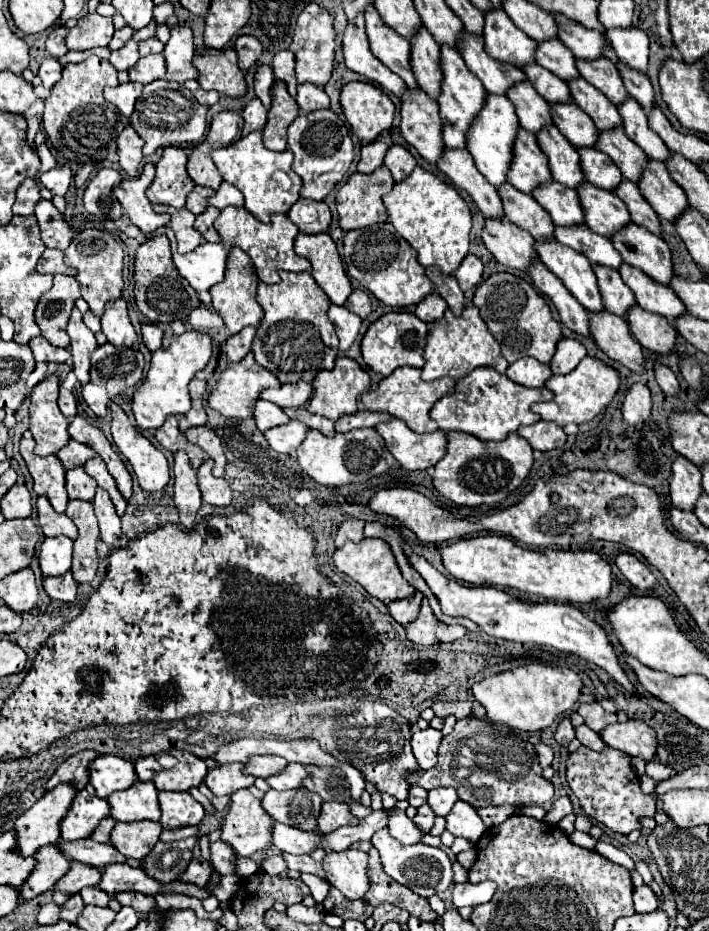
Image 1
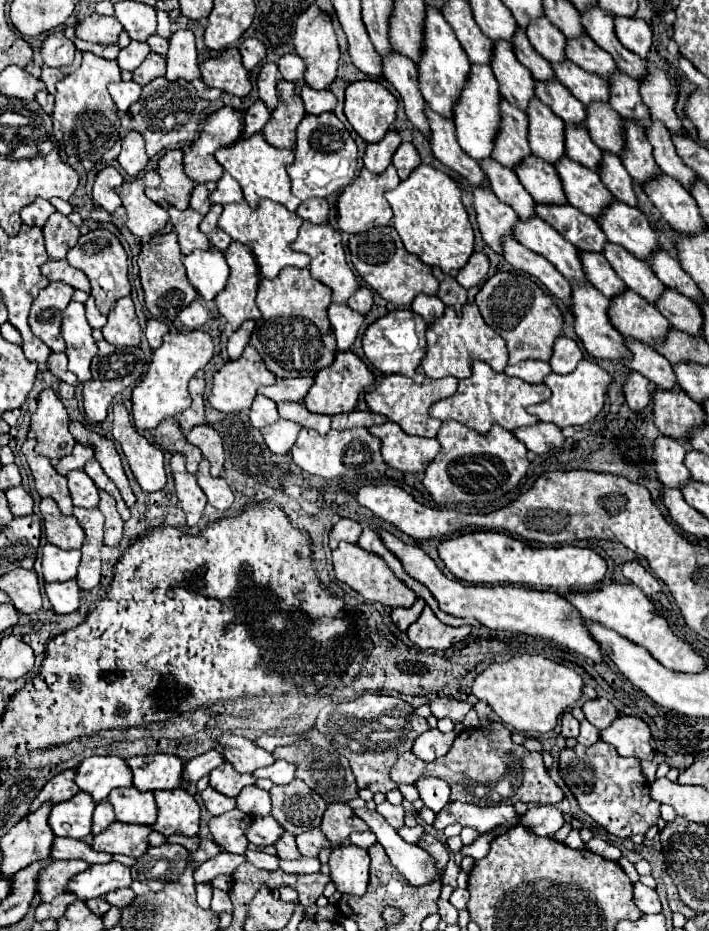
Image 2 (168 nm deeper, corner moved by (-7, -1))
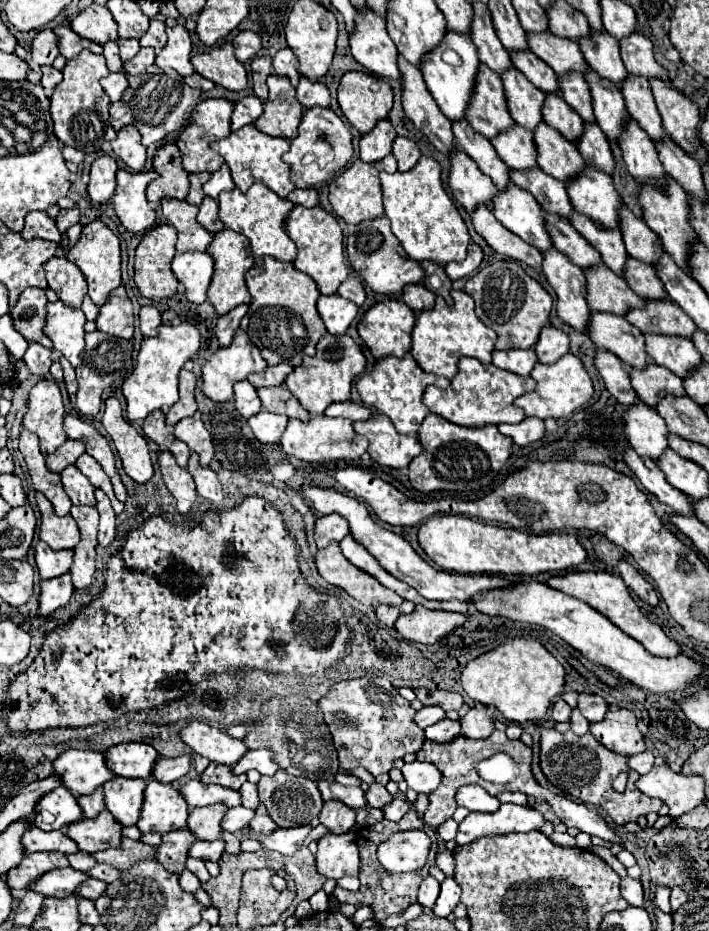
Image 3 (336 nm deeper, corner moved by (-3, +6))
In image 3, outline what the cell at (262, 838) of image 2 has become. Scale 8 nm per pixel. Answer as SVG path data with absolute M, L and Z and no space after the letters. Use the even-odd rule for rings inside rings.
M239 805L239 807L233 807L233 809L227 809L227 811L225 811L221 827L223 827L225 831L239 833L239 831L243 831L243 829L249 825L249 819L251 819L251 817L253 817L253 809L247 809L247 807Z

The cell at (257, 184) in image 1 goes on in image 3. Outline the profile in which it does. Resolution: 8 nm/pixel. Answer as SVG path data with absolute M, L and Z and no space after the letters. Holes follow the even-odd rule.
M253 125L241 127L239 131L233 131L227 139L221 141L213 141L211 147L225 159L225 163L231 169L231 177L235 181L235 185L245 193L253 181L263 181L269 189L273 189L279 197L287 197L287 193L291 189L295 189L295 185L289 179L289 165L281 159L283 153L289 149L289 141L287 139L277 139L271 137L267 133L261 133L259 129L255 129Z

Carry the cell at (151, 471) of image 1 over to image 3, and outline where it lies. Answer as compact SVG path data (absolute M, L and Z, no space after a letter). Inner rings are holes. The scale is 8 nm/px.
M117 397L105 399L105 413L101 419L107 435L115 443L115 449L121 457L125 473L135 483L147 483L153 477L153 463L149 455L149 445L135 427L123 419L123 409Z

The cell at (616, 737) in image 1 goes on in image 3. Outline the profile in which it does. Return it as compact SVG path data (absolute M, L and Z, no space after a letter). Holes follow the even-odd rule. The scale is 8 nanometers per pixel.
M611 707L603 721L591 723L589 731L607 749L619 755L635 755L645 751L643 735L637 729L637 717L629 709Z

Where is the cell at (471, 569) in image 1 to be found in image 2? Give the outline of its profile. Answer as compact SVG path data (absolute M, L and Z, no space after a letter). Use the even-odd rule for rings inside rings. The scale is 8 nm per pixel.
M473 532L443 540L439 544L439 558L457 580L469 584L519 584L549 590L581 590L599 584L607 574L607 562L591 548L533 546L505 532Z

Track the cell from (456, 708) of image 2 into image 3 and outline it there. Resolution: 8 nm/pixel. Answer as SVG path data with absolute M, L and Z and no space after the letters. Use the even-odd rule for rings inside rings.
M415 689L417 699L423 705L437 705L443 711L451 711L451 709L459 709L463 705L463 697L459 693L451 693L451 691L429 691L429 689Z

